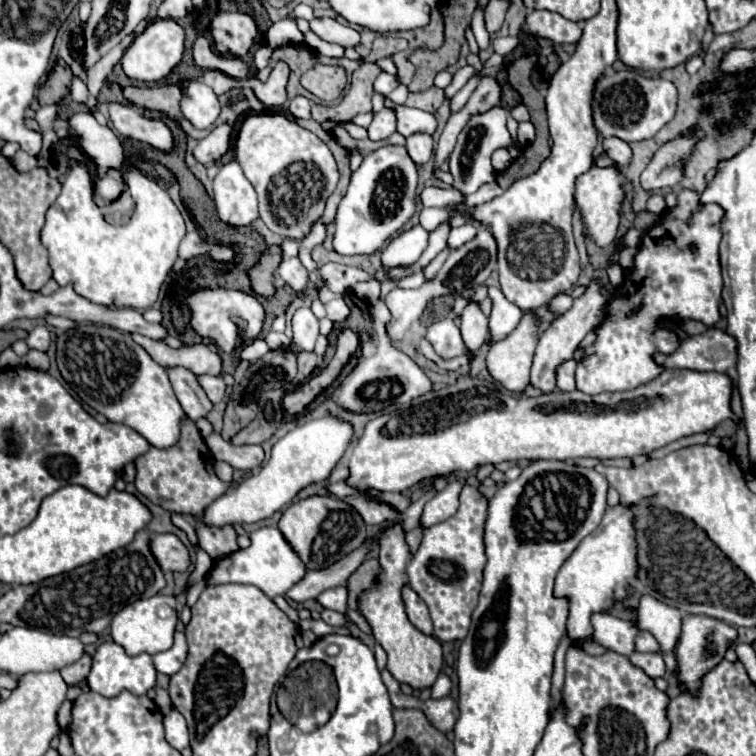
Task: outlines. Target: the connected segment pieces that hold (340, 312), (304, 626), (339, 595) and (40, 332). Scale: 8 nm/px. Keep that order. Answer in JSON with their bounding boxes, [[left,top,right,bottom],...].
[[325,298,349,322],[299,620,350,638],[317,586,347,612],[25,326,51,352]]

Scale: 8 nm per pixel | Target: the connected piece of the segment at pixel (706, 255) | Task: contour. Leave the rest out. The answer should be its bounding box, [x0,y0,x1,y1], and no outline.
[575,190,723,392]

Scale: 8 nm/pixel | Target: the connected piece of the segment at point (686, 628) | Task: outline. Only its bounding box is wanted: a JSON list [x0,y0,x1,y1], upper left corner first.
[677,616,737,690]

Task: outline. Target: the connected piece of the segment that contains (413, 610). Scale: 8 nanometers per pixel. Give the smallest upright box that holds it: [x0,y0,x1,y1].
[403,586,433,636]

